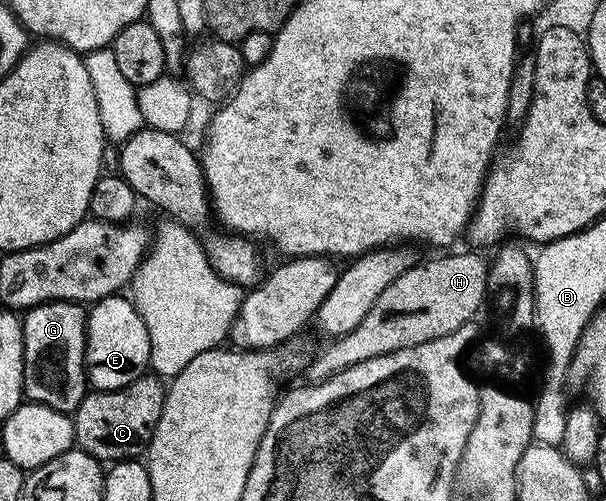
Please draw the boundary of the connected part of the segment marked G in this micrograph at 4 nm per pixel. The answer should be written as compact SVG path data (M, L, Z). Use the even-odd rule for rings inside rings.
M43 302L23 315L24 393L30 402L46 404L54 412L72 416L90 390L88 366L84 362L88 316L78 302Z

